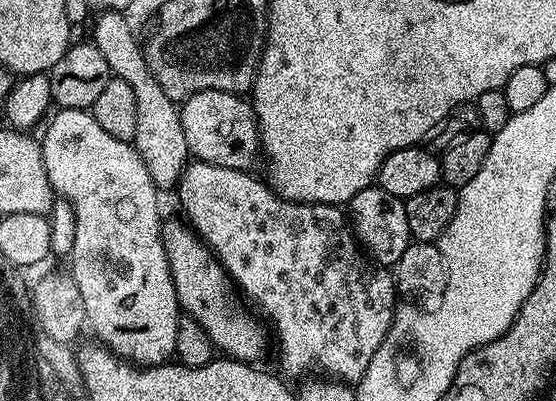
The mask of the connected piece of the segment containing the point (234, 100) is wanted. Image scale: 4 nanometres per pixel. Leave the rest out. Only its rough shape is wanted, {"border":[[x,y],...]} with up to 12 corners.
{"border":[[247,97],[184,99],[189,155],[248,172],[261,157]]}

